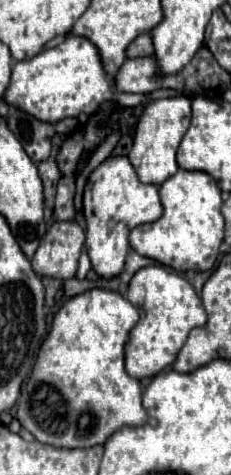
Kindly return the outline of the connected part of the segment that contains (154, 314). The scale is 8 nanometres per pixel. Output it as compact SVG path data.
M164 265L140 269L128 287L128 301L138 309L140 321L130 331L126 345L126 371L134 379L146 379L172 367L188 333L206 325L206 311L194 287L176 271Z

